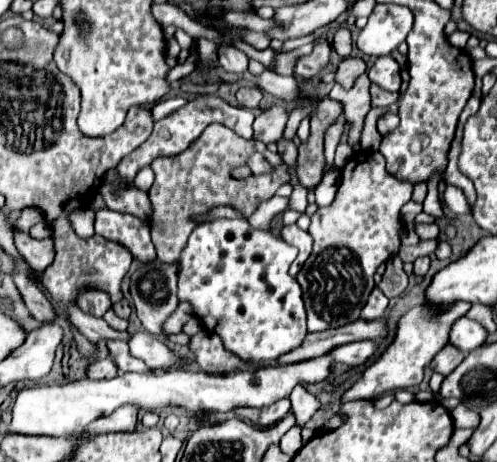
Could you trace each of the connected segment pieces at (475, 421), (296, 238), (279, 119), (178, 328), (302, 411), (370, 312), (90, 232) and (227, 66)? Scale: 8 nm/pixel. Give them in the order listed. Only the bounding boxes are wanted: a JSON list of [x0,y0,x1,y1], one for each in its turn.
[[451,405,481,429],[281,225,313,277],[253,105,289,143],[163,303,193,333],[291,385,319,425],[361,287,389,321],[69,208,95,239],[219,47,249,75]]

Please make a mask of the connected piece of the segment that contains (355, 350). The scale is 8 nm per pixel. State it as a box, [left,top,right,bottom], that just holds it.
[329,341,375,365]

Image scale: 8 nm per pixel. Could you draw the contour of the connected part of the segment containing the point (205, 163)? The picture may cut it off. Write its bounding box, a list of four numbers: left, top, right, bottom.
[149,123,291,263]

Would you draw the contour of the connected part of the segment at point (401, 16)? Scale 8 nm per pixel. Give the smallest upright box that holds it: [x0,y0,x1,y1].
[357,3,413,55]

